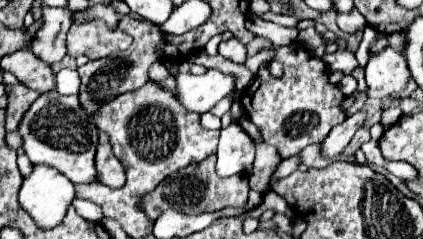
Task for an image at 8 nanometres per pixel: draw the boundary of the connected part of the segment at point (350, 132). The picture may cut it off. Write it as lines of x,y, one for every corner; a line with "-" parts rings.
356,112
354,116
348,116
342,124
334,126
330,130
330,134
320,142
320,156
322,158
336,158
344,152
344,148
348,146
350,138
354,136
354,132
360,128
360,124
364,122
364,112

